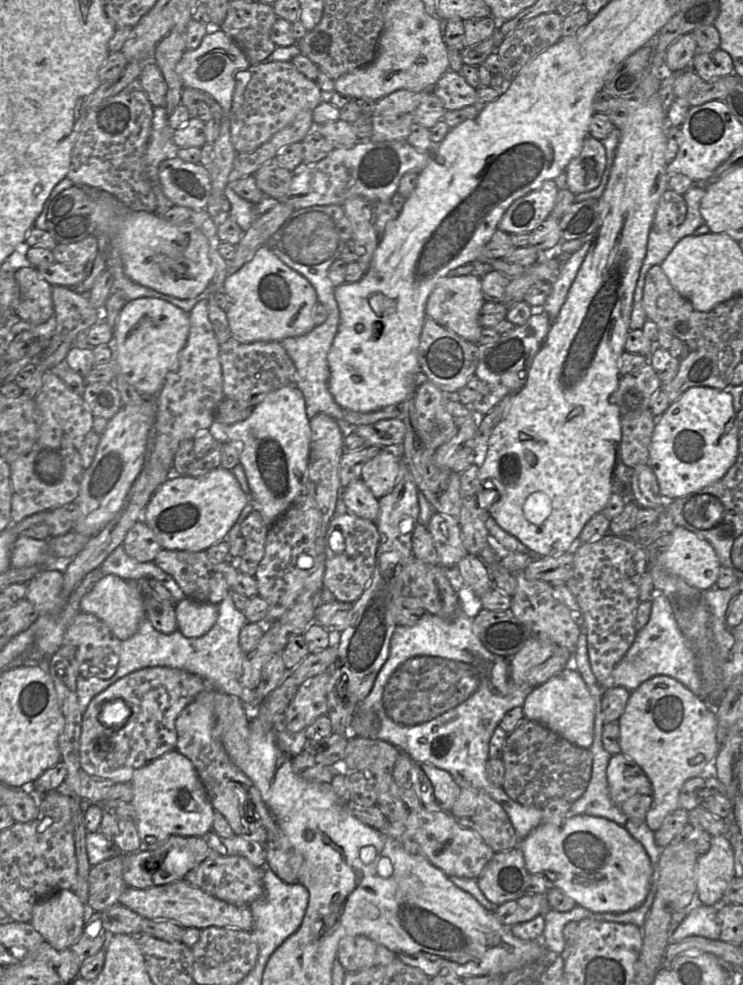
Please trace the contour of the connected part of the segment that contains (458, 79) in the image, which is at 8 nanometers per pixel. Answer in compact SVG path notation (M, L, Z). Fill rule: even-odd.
M448 69L431 89L447 111L474 106L478 100L477 89L471 87L462 75Z

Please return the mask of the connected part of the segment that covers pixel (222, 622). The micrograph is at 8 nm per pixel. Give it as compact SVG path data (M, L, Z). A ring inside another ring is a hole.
M231 594L220 602L219 616L215 625L201 637L187 638L179 630L168 635L160 633L145 617L137 632L128 640L121 642L119 664L116 673L110 679L77 677L76 692L81 716L95 696L119 679L135 671L152 667L175 668L199 676L215 691L235 696L249 709L256 710L258 700L255 690L245 689L240 684L246 654L240 648L239 634L247 623L244 613L236 608Z

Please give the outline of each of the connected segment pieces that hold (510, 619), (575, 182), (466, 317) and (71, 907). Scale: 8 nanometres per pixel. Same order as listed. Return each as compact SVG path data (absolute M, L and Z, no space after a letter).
M481 609L473 619L474 632L491 653L511 659L530 638L530 632L510 610Z
M587 136L580 155L565 170L568 190L576 196L596 189L602 181L606 163L606 148L602 141Z
M470 274L447 276L440 279L427 300L426 316L465 340L477 344L483 328L479 323L479 313L486 302L482 292L481 279L477 275Z
M62 890L39 901L31 925L55 950L63 951L80 938L85 925L85 906L76 894Z

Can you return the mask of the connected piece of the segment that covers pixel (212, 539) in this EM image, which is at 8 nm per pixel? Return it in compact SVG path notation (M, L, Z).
M173 461L172 475L158 488L158 490L151 497L143 513L143 521L154 532L158 543L161 545L163 549L185 550L185 551L192 551L192 552L206 551L210 546L226 539L228 532L236 523L241 511L250 501L251 501L251 496L248 496L245 492L243 492L238 480L236 479L235 475L233 474L231 470L227 470L219 466L201 477L181 476L179 474L174 473L174 461Z

